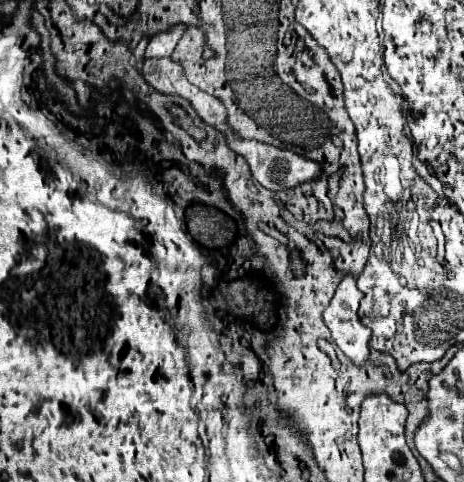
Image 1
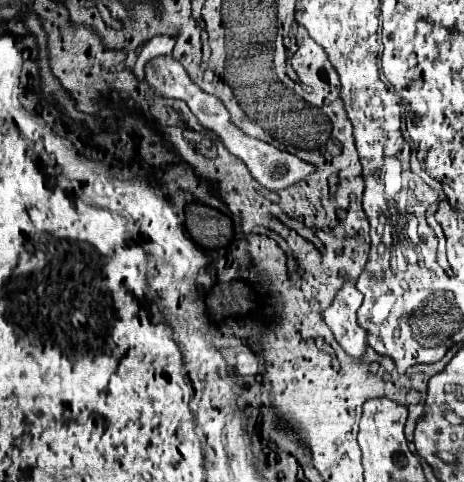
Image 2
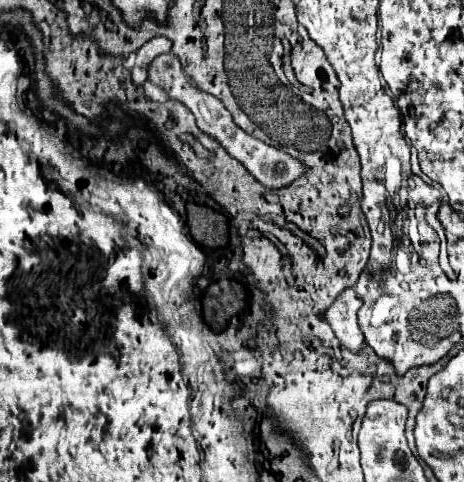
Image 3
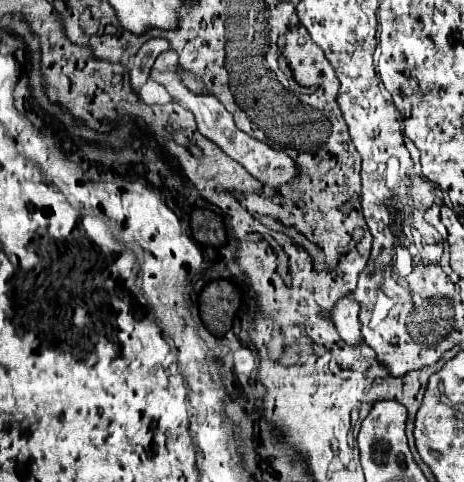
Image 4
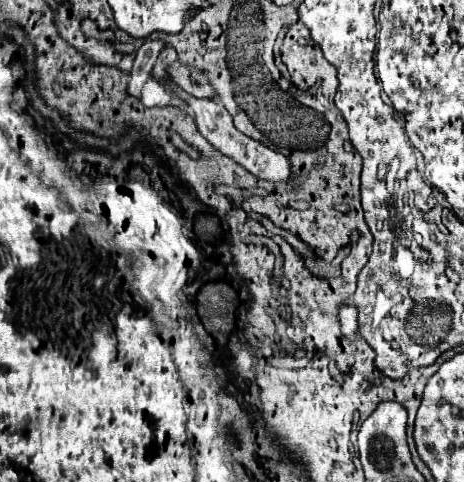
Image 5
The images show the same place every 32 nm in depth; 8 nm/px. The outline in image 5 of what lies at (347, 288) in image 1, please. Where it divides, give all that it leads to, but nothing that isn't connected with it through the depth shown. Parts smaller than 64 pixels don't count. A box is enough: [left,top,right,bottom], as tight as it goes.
[338,304,358,340]

